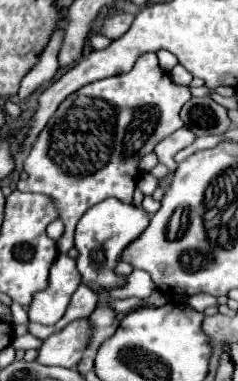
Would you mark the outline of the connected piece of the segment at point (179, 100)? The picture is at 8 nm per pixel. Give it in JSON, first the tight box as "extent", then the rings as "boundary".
{"extent":[18,53,190,253],"boundary":[[[144,53],[142,57],[138,57],[132,71],[88,83],[60,103],[48,125],[40,131],[30,155],[24,161],[24,171],[30,175],[28,181],[18,181],[18,191],[46,193],[54,197],[58,209],[62,205],[60,219],[66,231],[58,241],[60,253],[68,253],[74,247],[76,223],[92,205],[96,205],[96,201],[104,201],[108,197],[132,201],[136,179],[140,175],[138,161],[146,153],[152,153],[162,139],[184,127],[184,121],[180,119],[180,109],[190,97],[190,87],[176,85],[170,75],[160,69],[158,57],[154,53]]]}

